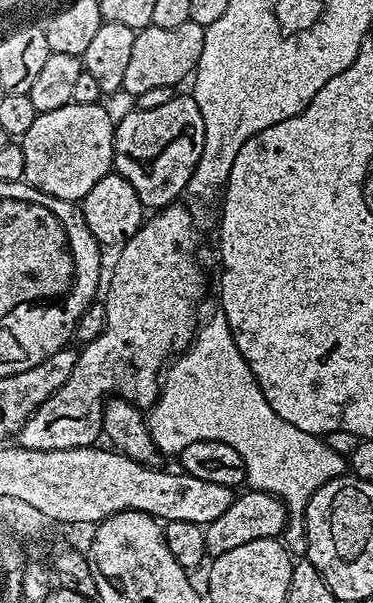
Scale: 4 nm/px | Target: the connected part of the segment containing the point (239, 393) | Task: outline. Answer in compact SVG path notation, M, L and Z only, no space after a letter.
M218 312L205 322L206 319L182 355L179 353L165 371L158 398L148 410L152 440L162 456L181 456L188 444L197 442L219 442L236 448L244 459L246 482L253 489L276 496L286 508L290 517L284 531L286 549L294 556L305 555L306 528L302 517L306 506L324 484L347 473L347 459L334 452L319 435L300 432L288 420L280 420L272 412L272 404L264 400L264 392L260 392L240 348L236 348L226 317Z

